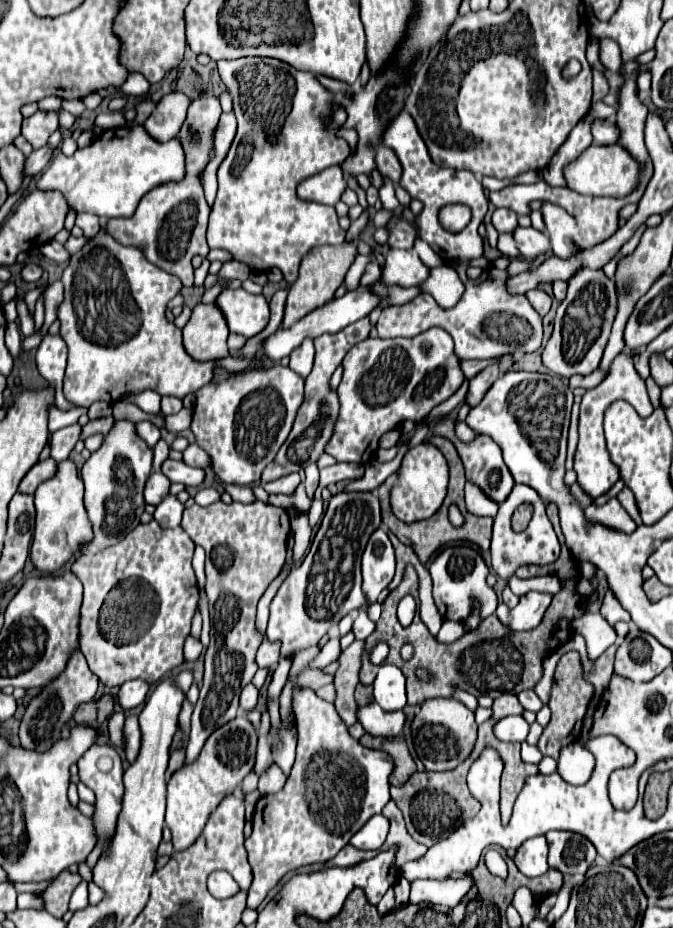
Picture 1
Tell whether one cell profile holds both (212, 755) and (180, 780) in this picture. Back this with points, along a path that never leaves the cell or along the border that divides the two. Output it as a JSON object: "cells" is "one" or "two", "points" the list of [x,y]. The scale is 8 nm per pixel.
{"cells":"one","points":[[199,770]]}

